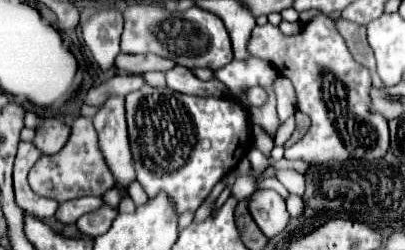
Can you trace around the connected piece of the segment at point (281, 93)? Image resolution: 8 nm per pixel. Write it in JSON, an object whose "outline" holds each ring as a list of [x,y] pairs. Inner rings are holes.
{"outline":[[[278,75],[273,83],[275,87],[275,99],[277,99],[277,113],[279,113],[279,119],[285,121],[289,115],[293,115],[297,111],[297,105],[295,105],[295,91],[291,87],[291,81],[283,75]]]}

